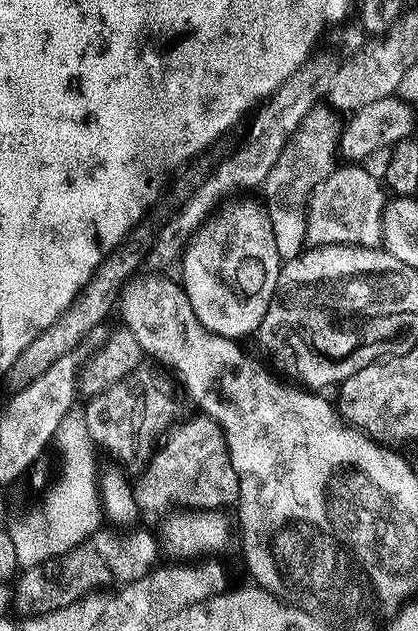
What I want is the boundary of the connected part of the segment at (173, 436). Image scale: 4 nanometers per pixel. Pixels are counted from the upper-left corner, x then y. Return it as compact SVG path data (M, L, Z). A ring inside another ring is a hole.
M198 416L166 437L166 444L142 467L143 475L134 483L140 511L161 510L169 500L188 509L222 509L234 505L240 494L240 482L228 456L227 438L211 418Z

